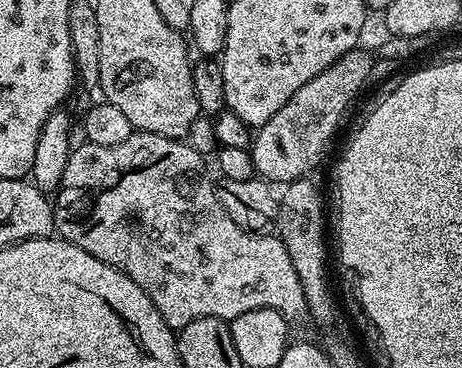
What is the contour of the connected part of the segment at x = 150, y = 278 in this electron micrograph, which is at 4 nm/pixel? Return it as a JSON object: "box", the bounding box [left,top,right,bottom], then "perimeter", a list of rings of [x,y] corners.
{"box":[53,132,306,329],"perimeter":[[[151,132],[135,133],[123,145],[108,147],[107,145],[95,145],[94,143],[82,142],[82,147],[74,146],[67,161],[66,171],[63,173],[61,188],[56,192],[55,202],[53,203],[53,222],[55,231],[62,239],[69,243],[79,245],[91,257],[111,265],[119,273],[131,277],[147,297],[159,309],[163,321],[168,327],[180,329],[191,325],[199,317],[215,317],[216,319],[230,320],[239,317],[239,313],[251,313],[251,309],[275,309],[280,315],[285,316],[290,321],[296,321],[302,314],[306,314],[305,294],[303,285],[299,281],[299,273],[295,273],[295,265],[291,265],[291,257],[287,257],[287,249],[281,243],[276,234],[253,235],[250,231],[244,231],[223,209],[215,190],[214,180],[209,180],[209,175],[205,172],[206,160],[199,151],[190,147],[185,141],[169,139],[167,136],[154,135]]]}

